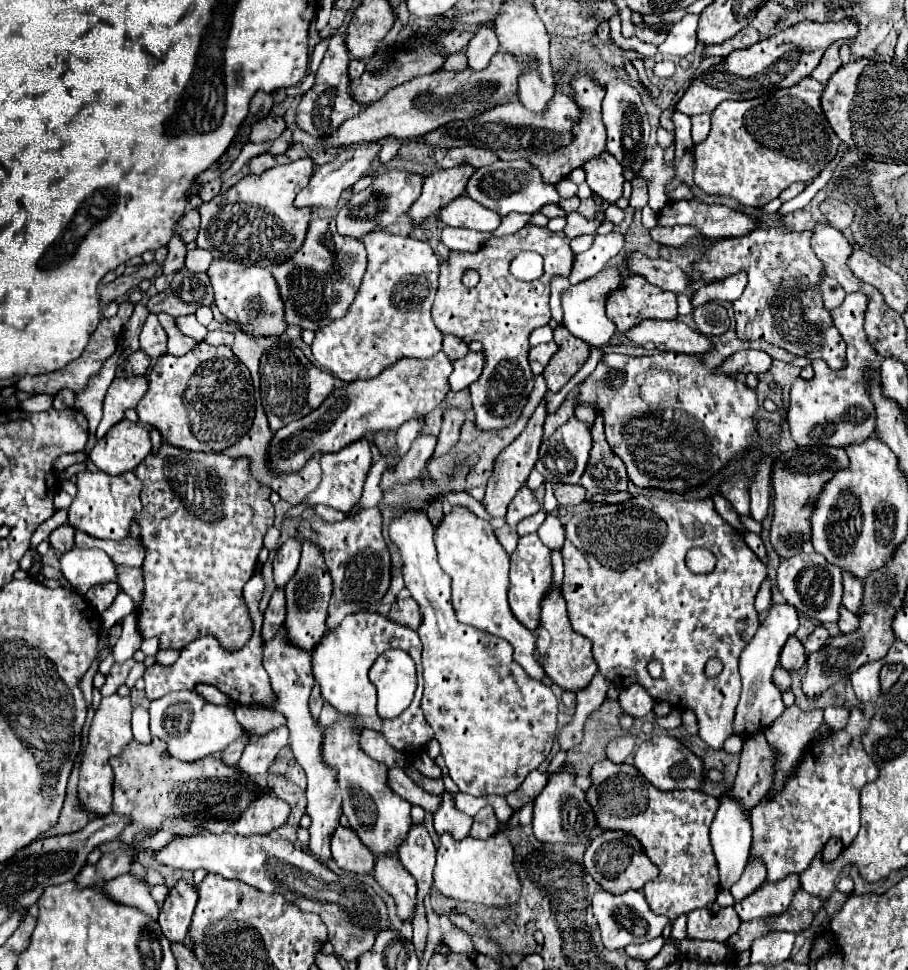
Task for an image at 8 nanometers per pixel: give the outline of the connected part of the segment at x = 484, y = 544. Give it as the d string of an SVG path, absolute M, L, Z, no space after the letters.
M455 506L451 514L435 528L435 546L439 552L439 564L453 580L453 610L459 622L485 630L507 640L513 646L513 658L523 670L537 682L545 678L543 668L535 660L535 636L517 622L507 604L509 590L509 556L495 540L489 522L473 516L467 508Z

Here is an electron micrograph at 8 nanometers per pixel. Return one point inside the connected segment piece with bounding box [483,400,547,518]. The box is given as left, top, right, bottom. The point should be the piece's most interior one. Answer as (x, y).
(512, 468)

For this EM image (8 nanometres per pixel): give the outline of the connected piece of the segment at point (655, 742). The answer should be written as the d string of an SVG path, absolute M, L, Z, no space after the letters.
M653 736L651 740L643 742L635 752L633 766L645 776L645 780L649 780L659 790L699 790L703 780L701 760L691 750L685 750L685 746L681 746L681 742L671 736Z

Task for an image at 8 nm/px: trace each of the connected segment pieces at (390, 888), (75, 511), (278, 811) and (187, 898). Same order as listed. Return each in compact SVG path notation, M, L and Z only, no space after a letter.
M379 856L379 860L375 860L373 878L395 898L399 918L403 922L411 922L417 906L417 886L409 872L399 864L399 858Z
M79 472L77 496L69 506L69 524L93 538L123 540L129 536L129 526L141 508L139 492L141 484L133 472L125 472L123 476L111 476L103 472Z
M265 792L259 796L255 808L247 808L243 816L233 824L233 832L239 836L267 836L273 834L277 828L287 824L289 818L289 804L279 800L275 794Z
M179 882L175 884L175 888L169 890L169 896L159 912L159 926L169 942L185 940L191 926L195 904L197 904L197 892L187 882Z

